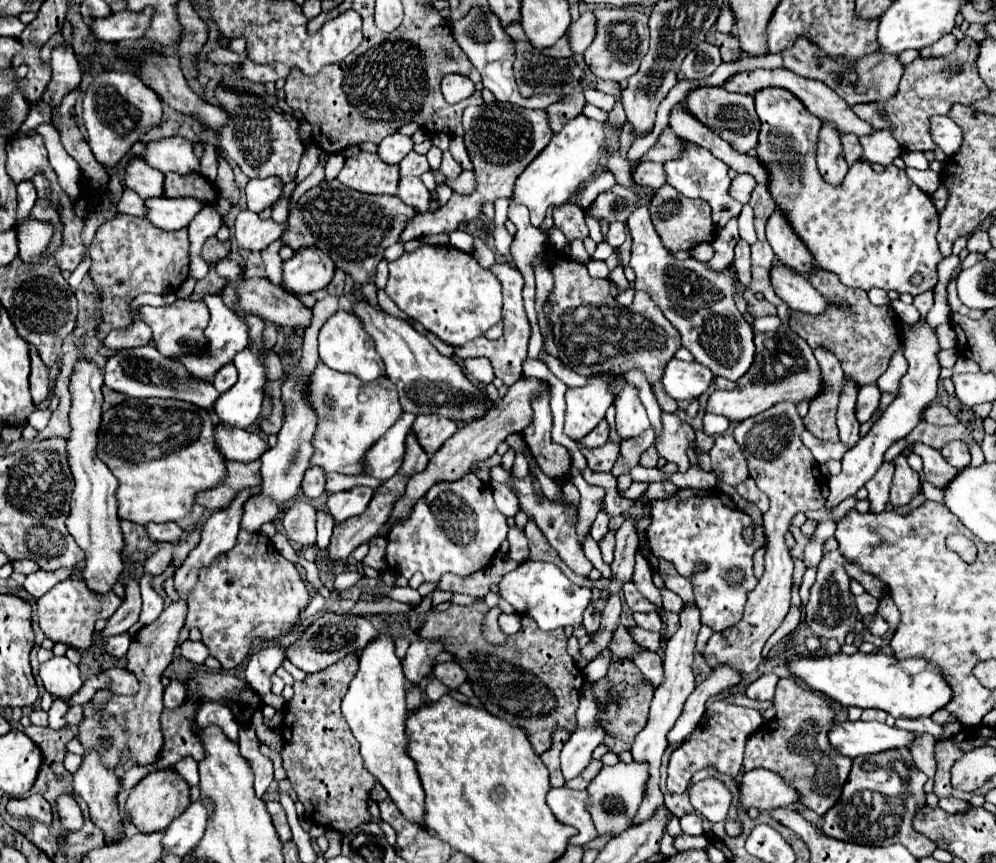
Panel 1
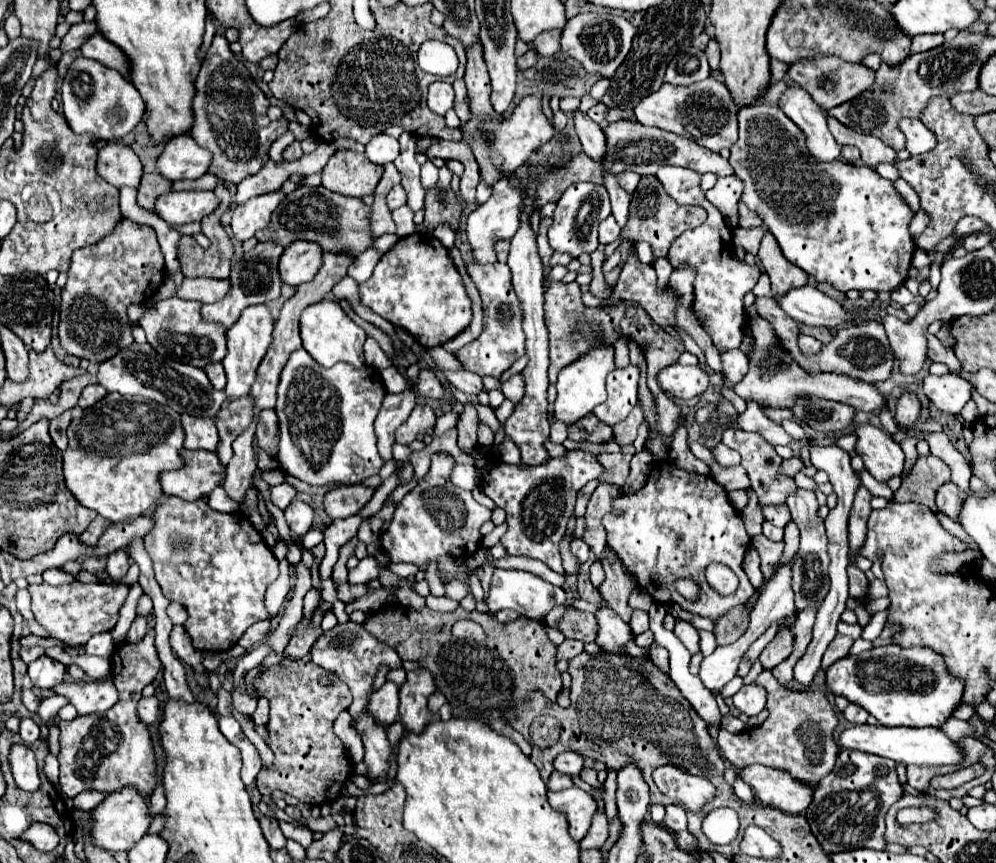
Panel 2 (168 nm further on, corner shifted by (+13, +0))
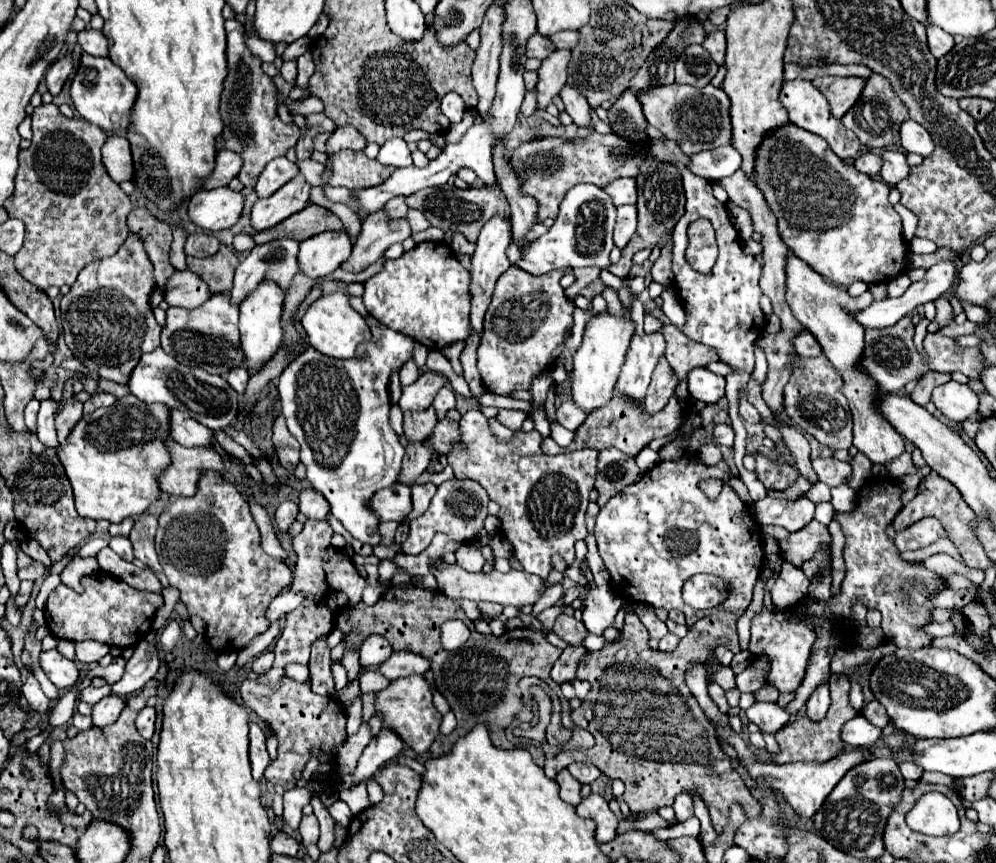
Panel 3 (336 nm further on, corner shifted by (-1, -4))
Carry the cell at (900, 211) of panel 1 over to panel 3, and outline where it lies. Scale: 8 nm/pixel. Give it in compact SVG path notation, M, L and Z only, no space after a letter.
M794 123L782 125L776 131L766 133L760 147L756 147L754 167L756 187L762 191L770 211L776 215L782 241L798 259L808 263L826 281L838 287L848 287L854 281L874 285L888 283L900 273L910 271L908 241L902 233L902 219L888 201L888 183L864 175L856 171L854 165L840 161L840 157L832 149L828 149L828 143L818 135L812 135L810 131L800 129Z

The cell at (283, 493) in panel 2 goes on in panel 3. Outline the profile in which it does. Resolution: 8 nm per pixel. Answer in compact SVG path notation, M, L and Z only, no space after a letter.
M282 501L280 507L276 509L276 527L280 531L288 531L288 527L296 521L296 515L298 515L298 503L294 501Z

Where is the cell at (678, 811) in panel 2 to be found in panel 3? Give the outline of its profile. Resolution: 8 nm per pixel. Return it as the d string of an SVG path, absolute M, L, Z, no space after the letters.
M678 795L672 809L676 811L678 821L686 821L686 819L690 819L694 815L694 801L692 801L690 795Z

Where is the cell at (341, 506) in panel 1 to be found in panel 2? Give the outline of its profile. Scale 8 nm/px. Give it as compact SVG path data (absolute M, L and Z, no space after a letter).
M352 485L352 487L338 487L326 493L324 507L332 519L346 519L356 515L376 493L376 487L366 485Z

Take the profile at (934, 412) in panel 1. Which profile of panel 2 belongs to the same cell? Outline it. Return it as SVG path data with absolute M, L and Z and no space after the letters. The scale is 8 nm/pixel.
M902 393L902 397L898 399L898 405L896 405L896 421L902 425L902 427L914 427L916 421L920 417L920 401L916 397L916 393Z

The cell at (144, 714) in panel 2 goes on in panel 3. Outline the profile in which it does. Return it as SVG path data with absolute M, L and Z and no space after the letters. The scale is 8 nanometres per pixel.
M144 707L136 719L136 727L140 731L140 735L144 735L146 739L152 739L154 735L154 725L156 725L156 709L154 707Z

